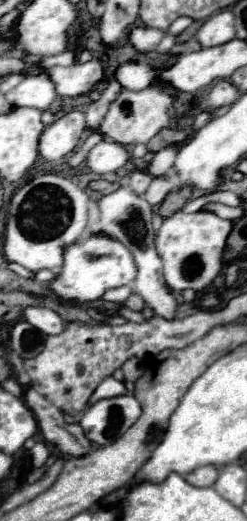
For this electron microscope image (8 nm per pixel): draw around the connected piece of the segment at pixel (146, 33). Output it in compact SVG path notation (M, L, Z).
M134 27L128 33L128 43L138 51L138 53L148 53L152 51L164 37L166 33L160 29L148 29L148 27Z

